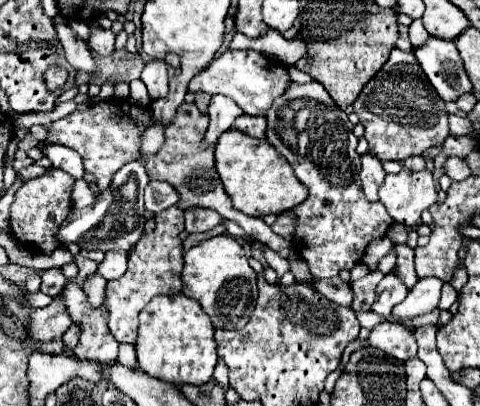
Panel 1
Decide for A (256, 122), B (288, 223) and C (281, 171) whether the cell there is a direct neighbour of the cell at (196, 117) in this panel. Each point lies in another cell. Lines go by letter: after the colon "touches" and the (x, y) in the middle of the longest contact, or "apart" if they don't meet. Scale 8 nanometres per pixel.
A: apart
B: touches (279, 235)
C: touches (227, 192)

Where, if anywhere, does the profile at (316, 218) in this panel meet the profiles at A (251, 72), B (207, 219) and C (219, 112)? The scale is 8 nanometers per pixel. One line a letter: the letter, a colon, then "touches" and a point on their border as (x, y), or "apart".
A: touches (278, 97)
B: apart
C: apart

